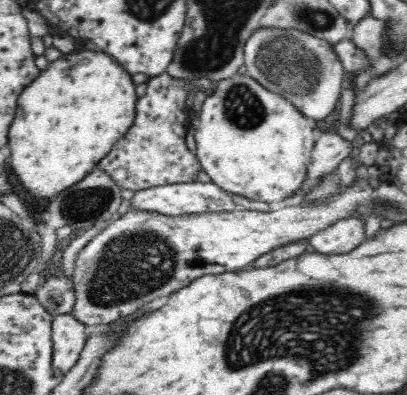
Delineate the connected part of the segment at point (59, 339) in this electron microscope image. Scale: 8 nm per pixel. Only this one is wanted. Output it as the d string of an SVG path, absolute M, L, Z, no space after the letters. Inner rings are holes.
M72 313L52 320L52 368L55 378L61 379L75 366L86 342L85 327Z

